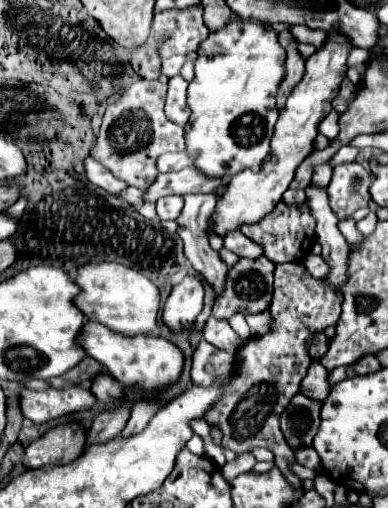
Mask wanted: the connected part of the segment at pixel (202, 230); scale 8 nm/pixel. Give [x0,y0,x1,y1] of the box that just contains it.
[177,193,227,293]

